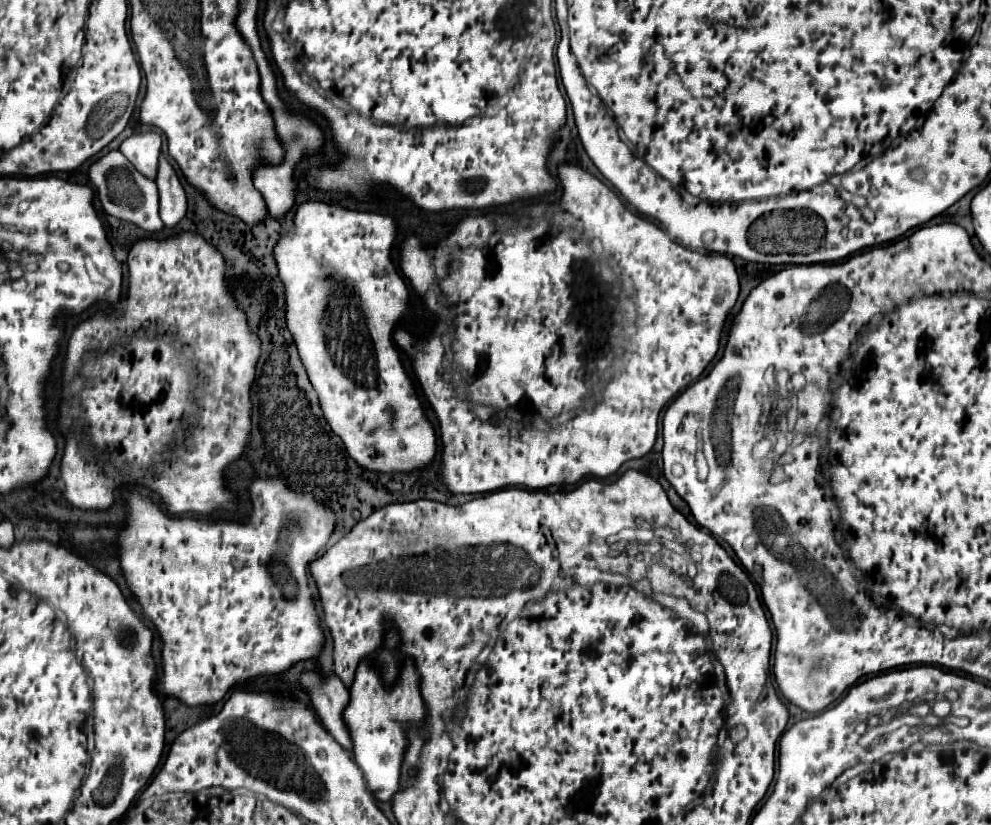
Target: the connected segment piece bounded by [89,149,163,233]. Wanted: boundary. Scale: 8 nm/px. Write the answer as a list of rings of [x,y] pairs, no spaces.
[[[119,149],[109,151],[89,167],[89,181],[93,183],[97,197],[109,215],[131,221],[147,233],[163,229],[163,221],[159,219],[159,195],[155,181],[141,175]]]

